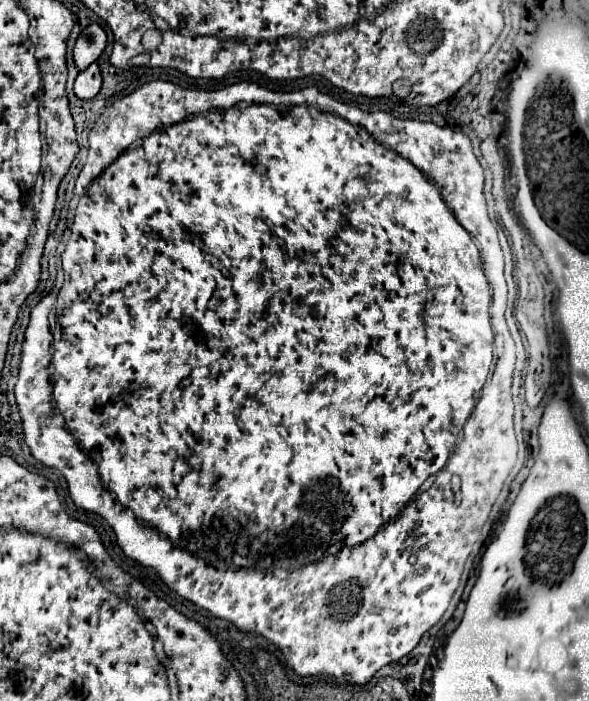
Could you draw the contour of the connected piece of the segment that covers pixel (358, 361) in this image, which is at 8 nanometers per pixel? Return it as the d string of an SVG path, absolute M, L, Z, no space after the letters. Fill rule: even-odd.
M153 80L153 82L147 82L147 84L143 84L143 86L141 86L141 88L137 88L137 90L135 90L135 92L131 92L131 94L127 94L127 96L123 96L123 98L119 98L119 100L117 100L117 102L113 102L113 104L111 104L111 106L107 106L107 108L105 108L105 112L103 112L103 114L101 114L101 116L99 116L99 118L97 118L97 120L95 120L95 126L93 126L93 128L91 128L91 132L89 132L89 156L87 156L87 162L85 162L85 166L83 166L83 170L81 170L81 174L79 174L79 178L77 178L77 184L75 184L75 194L77 194L77 196L81 196L81 200L79 200L79 204L77 204L77 210L75 210L75 222L73 222L73 234L71 234L71 238L69 238L69 242L67 242L67 248L65 248L65 252L63 252L63 269L62 269L62 268L58 268L58 271L57 271L57 277L56 277L56 282L55 282L55 285L54 285L54 287L55 287L55 288L53 288L53 290L51 290L51 292L49 292L49 294L47 294L47 296L45 296L45 298L43 298L43 300L41 300L41 302L39 302L39 304L37 304L37 306L35 306L35 308L33 308L33 310L31 310L31 320L29 320L29 326L27 326L27 330L25 330L25 340L23 340L23 350L21 350L21 364L19 364L19 376L17 376L17 384L15 384L15 398L17 398L17 406L19 406L19 414L21 414L21 422L23 422L23 436L25 436L25 444L27 444L27 446L29 446L29 450L31 450L31 454L33 454L33 456L35 456L35 458L37 458L37 460L39 460L39 462L41 462L41 464L47 464L47 466L55 466L55 468L57 468L57 470L61 470L61 472L63 472L63 476L65 476L65 480L67 480L67 484L69 484L69 492L71 492L71 498L73 498L73 502L75 502L75 504L77 504L77 506L81 506L81 508L83 508L83 510L89 510L89 512L95 512L95 514L99 514L99 516L103 516L103 518L105 518L105 520L107 520L107 522L109 522L109 526L111 526L111 528L113 528L113 530L115 530L115 534L117 534L117 544L119 544L119 548L121 548L121 550L123 550L123 554L125 554L125 556L129 556L129 558L131 558L131 560L135 560L135 562L139 562L139 564L143 564L143 566L147 566L147 568L151 568L151 570L155 570L155 574L157 574L157 576L159 576L159 578L161 578L161 580L163 580L163 582L165 582L165 584L167 584L167 586L169 586L169 588L171 588L171 590L173 590L173 592L177 592L177 594L179 594L179 596L183 596L183 598L185 598L185 600L189 600L189 602L193 602L193 604L195 604L195 606L199 606L199 608L203 608L203 610L207 610L207 612L211 612L211 614L213 614L213 616L215 616L215 618L221 618L221 620L225 620L225 622L231 622L231 624L235 624L235 626L237 626L237 628L239 628L239 630L245 630L245 632L253 632L253 634L257 634L257 636L261 636L261 638L265 638L265 640L269 640L269 642L273 642L273 644L275 644L275 646L277 646L277 648L279 648L279 650L281 650L281 654L283 654L283 658L285 658L285 664L287 664L287 666L289 666L289 668L291 668L291 670L293 670L293 672L295 672L295 674L297 674L297 676L317 676L317 674L321 674L321 676L333 676L333 678L337 678L337 680L339 680L339 678L343 678L343 676L351 676L351 678L353 678L353 682L355 682L355 684L367 684L367 682L369 682L369 680L371 680L371 678L373 678L373 674L375 674L375 672L377 672L377 670L379 670L379 668L381 668L381 666L387 666L387 664L391 664L391 662L397 662L397 660L399 660L399 658L403 658L403 656L405 656L405 654L409 654L409 652L411 652L411 650L413 650L413 648L415 648L415 646L417 646L417 644L419 644L419 640L421 640L421 636L423 636L423 634L425 634L425 632L427 632L427 630L429 630L429 628L431 628L431 626L433 626L433 624L435 624L435 622L437 622L437 620L439 620L439 618L441 618L441 616L443 616L443 612L445 612L445 610L447 610L447 606L449 606L449 600L451 600L451 596L453 596L453 592L455 592L455 590L457 590L457 584L459 584L459 578L461 578L461 572L463 572L463 564L465 564L465 560L467 560L467 556L469 556L469 552L471 552L471 548L473 548L473 544L475 544L475 542L477 542L477 538L479 538L479 532L481 532L481 528L483 528L483 524L485 524L485 520L487 520L487 516L489 516L489 512L491 512L491 506L493 506L493 502L495 502L495 500L497 500L497 496L499 496L499 492L501 492L501 488L503 488L503 482L505 482L505 478L507 478L507 476L509 476L509 472L511 472L511 468L513 468L513 466L515 466L515 460L517 460L517 440L515 440L515 430L513 430L513 400L511 400L511 374L513 374L513 368L515 368L515 344L513 344L513 338L511 338L511 334L509 334L509 328L507 328L507 322L505 322L505 316L503 316L503 312L505 312L505 300L507 300L507 284L505 284L505 278L503 278L503 250L501 250L501 246L499 246L499 236L497 236L497 230L495 230L495 226L493 226L493 224L491 224L491 220L489 220L489 214L487 214L487 202L485 202L485 196L483 196L483 180L485 180L485 174L483 174L483 166L481 166L481 164L479 164L479 160L477 160L477 156L475 156L475 154L473 154L473 146L471 146L471 140L469 140L469 136L465 136L465 134L463 134L463 132L457 132L457 130L451 130L451 128L441 128L441 126L437 126L437 124L433 124L433 122L419 122L419 120L399 120L399 118L395 118L395 116L391 116L391 114L387 114L387 112L365 112L365 110L359 110L359 108L355 108L355 106L349 106L349 104L341 104L341 102L337 102L337 100L333 100L333 98L331 98L331 96L327 96L327 94L321 94L321 92L319 92L319 90L317 90L317 86L309 86L309 88L305 88L305 89L302 89L302 90L295 90L295 92L273 92L273 90L269 90L269 89L267 89L267 88L263 88L263 86L257 86L257 84L253 84L253 82L239 82L239 84L233 84L233 86L227 86L227 88L223 88L223 90L215 90L215 92L207 92L207 90L189 90L189 88L181 88L181 86L177 86L177 84L173 84L173 82L163 82L163 80ZM239 102L249 102L249 104L251 104L251 106L245 106L245 108L239 108L239 106L235 106L235 104L239 104ZM137 140L141 140L141 142L139 142L139 146L135 146L135 148L131 148L131 150L127 150L127 148L129 148L129 146L131 146L131 144L133 144L133 142L137 142ZM51 354L53 354L53 366L55 366L55 372L53 372L53 380L55 380L55 386L53 386L53 380L51 380ZM51 394L53 394L53 396L55 396L55 402L57 402L57 408L59 408L59 412L61 412L61 416L63 416L63 418L65 418L65 420L63 420L63 418L61 418L61 416L59 416L59 414L57 414L57 412L55 412L55 410L53 410L53 396L51 396ZM97 466L99 466L99 474L101 474L101 480L103 480L103 482L105 482L105 486L107 486L107 490L111 490L111 492L113 492L113 494L115 494L115 496L117 496L117 500L119 500L119 502L121 502L121 504L123 504L123 506L121 506L121 504L119 504L119 502L117 502L117 500L115 500L115 498L113 498L113 494L111 494L111 492L107 492L107 490L105 490L105 488L103 488L103 486L101 486L101 480L99 480L99 474L97 474ZM435 472L439 472L439 474L437 474L437 480L435 480L435 484L433 484L433 486L431 486L431 488L429 488L429 490L425 490L425 492L423 492L423 494L419 494L419 496L417 496L417 498L415 498L415 500L413 500L413 502L409 502L409 500L411 500L411 498L413 498L413 496L415 496L415 492L417 492L417 490L419 490L419 486L421 486L421 484L423 484L423 482L425 482L425 480L427 480L427 478L429 478L429 476L431 476L431 474L435 474ZM455 474L457 474L457 476L459 476L459 478L461 478L461 488L459 488L459 496L461 496L461 502L457 502L457 500L455 500L455 492L453 492L453 488L451 488L451 476L455 476ZM399 512L401 512L401 516L399 516L399 518L397 518L397 520L395 520L395 522L393 522L393 524L389 524L389 526L385 526L385 528L383 528L383 530L379 530L379 528L381 528L381 526L383 526L383 524L387 524L387 522L389 522L389 520L391 520L391 518L395 518L395 516L397 516L397 514L399 514Z

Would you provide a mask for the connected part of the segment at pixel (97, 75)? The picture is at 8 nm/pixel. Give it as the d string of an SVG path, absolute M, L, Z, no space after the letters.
M91 64L75 78L75 94L77 98L89 100L89 98L95 98L99 90L101 90L101 72L97 64Z

